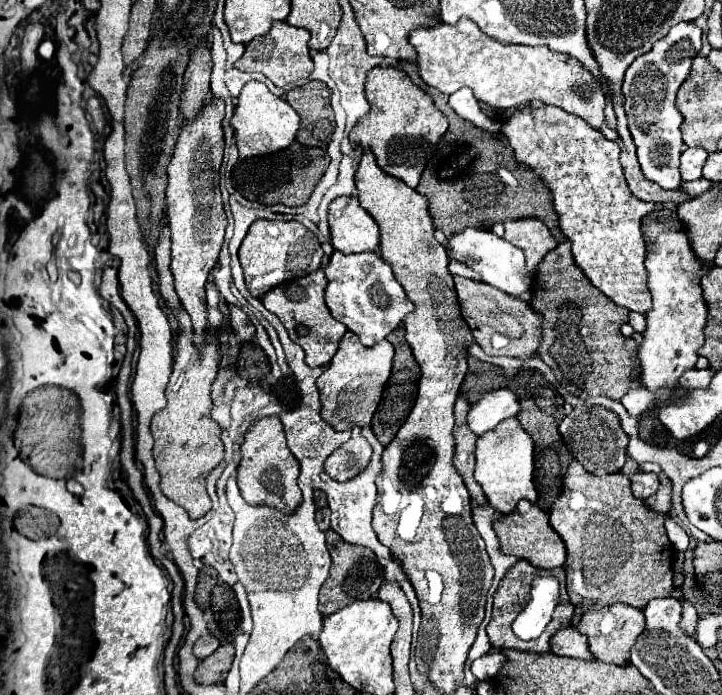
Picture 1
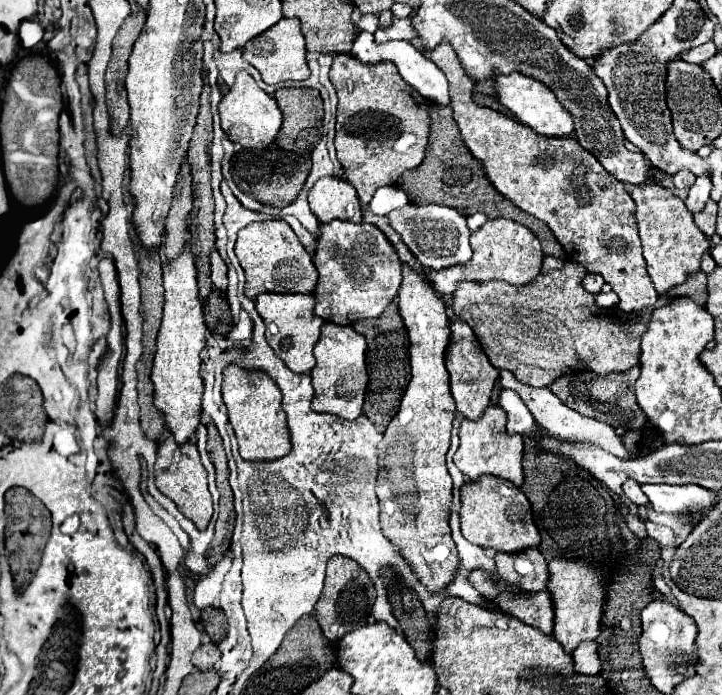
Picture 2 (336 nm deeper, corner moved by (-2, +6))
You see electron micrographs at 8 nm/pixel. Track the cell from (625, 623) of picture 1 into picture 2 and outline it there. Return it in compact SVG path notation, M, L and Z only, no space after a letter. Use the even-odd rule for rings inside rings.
M582 641L574 653L574 665L576 665L576 671L580 673L586 673L586 675L596 675L602 667L602 659L598 655L598 643L596 641Z

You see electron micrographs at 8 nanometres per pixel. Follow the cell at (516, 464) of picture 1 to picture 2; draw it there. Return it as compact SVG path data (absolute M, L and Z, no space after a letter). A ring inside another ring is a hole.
M490 405L480 421L462 421L460 427L460 447L454 455L456 467L470 479L476 481L482 475L494 475L512 481L516 487L522 485L522 455L524 443L520 435L508 435L506 431L506 413L498 405Z

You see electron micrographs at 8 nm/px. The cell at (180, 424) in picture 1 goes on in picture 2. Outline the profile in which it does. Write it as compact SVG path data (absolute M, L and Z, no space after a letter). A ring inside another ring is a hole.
M168 435L158 445L158 459L156 459L156 487L170 497L180 513L196 523L198 529L206 529L210 517L212 517L212 497L206 483L206 469L200 461L198 447L194 441L176 443L172 435Z

